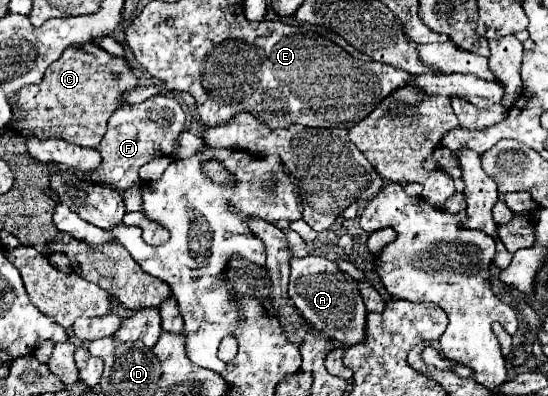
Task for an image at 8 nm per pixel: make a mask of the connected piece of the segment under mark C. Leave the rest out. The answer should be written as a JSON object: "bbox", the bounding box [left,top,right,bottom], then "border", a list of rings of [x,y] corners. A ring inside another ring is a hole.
{"bbox":[17,42,139,148],"border":[[[93,42],[67,48],[63,56],[47,68],[39,84],[31,84],[19,92],[17,104],[25,112],[25,118],[19,120],[19,132],[39,138],[61,136],[73,144],[95,148],[107,130],[109,116],[123,106],[123,94],[137,86],[139,78],[125,58],[113,56]]]}

